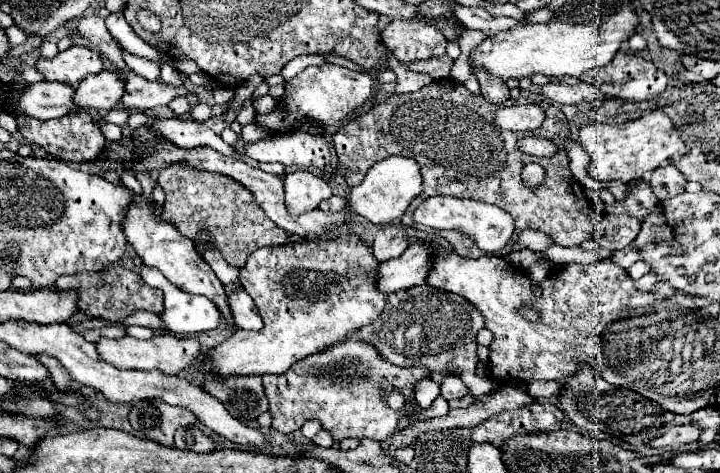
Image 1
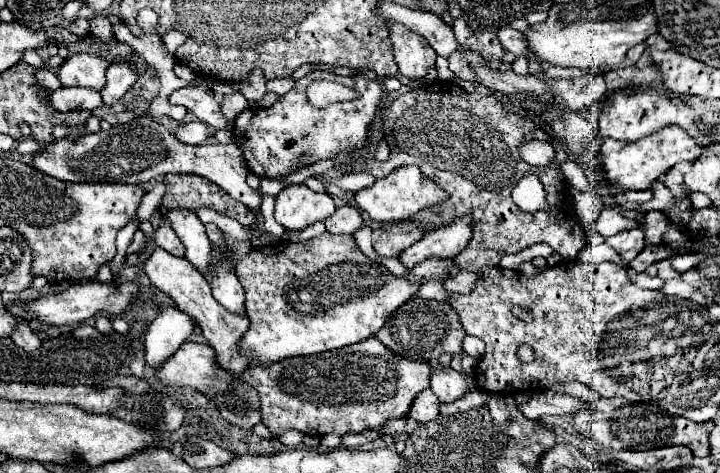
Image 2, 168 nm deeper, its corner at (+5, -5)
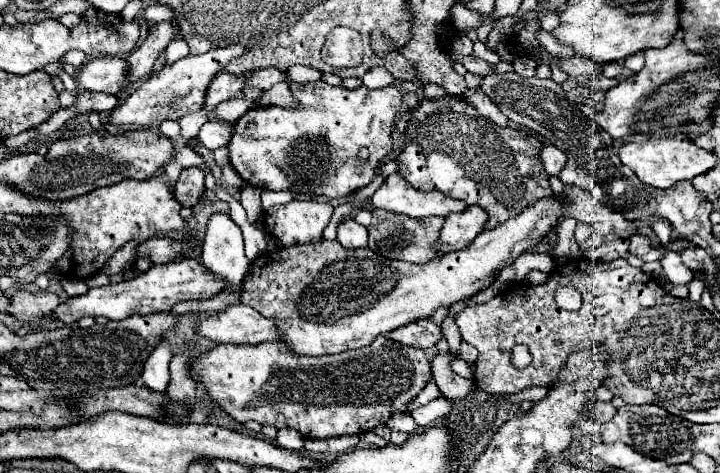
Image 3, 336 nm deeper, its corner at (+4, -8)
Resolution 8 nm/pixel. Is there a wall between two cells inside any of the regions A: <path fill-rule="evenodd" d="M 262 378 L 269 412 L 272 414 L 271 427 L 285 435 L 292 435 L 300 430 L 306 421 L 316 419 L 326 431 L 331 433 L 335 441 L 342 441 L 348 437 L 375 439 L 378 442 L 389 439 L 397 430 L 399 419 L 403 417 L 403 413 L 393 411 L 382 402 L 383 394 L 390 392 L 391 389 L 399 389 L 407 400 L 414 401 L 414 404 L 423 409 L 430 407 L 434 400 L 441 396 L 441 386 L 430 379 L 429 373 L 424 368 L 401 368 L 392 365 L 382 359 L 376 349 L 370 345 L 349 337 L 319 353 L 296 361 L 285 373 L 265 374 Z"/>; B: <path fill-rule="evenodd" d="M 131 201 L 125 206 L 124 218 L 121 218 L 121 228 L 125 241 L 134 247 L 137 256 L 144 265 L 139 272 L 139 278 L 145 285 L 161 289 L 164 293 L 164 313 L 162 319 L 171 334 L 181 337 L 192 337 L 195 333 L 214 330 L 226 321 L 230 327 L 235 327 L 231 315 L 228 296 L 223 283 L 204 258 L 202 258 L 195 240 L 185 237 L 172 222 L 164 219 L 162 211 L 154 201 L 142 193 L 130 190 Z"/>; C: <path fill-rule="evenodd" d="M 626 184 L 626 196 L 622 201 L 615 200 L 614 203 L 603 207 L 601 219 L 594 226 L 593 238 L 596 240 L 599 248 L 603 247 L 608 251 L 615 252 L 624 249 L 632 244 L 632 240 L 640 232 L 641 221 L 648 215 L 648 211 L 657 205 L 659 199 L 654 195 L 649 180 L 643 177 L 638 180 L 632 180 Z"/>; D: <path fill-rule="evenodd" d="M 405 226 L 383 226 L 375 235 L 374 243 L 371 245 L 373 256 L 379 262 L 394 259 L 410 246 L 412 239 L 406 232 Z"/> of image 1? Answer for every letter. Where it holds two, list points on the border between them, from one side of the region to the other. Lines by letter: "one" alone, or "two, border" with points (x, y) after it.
A: two, border (429, 376), (421, 378), (413, 387), (412, 395), (414, 400)
B: two, border (144, 265), (146, 264), (159, 270), (180, 289), (206, 296), (219, 310), (224, 320)
C: two, border (604, 212), (628, 212), (640, 221)
D: one

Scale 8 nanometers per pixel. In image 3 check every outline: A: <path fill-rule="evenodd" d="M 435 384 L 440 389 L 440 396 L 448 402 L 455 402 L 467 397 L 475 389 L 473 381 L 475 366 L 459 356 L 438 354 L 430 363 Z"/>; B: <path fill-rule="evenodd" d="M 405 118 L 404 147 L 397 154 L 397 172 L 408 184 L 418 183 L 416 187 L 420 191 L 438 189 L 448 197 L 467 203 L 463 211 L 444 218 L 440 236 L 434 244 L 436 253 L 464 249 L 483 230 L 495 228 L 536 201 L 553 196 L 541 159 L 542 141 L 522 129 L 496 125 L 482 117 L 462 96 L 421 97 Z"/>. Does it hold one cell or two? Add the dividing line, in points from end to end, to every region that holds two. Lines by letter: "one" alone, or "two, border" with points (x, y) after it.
A: two, border (451, 357), (448, 365), (457, 374), (472, 380)
B: two, border (467, 207), (477, 204), (487, 214), (483, 226), (484, 229)

